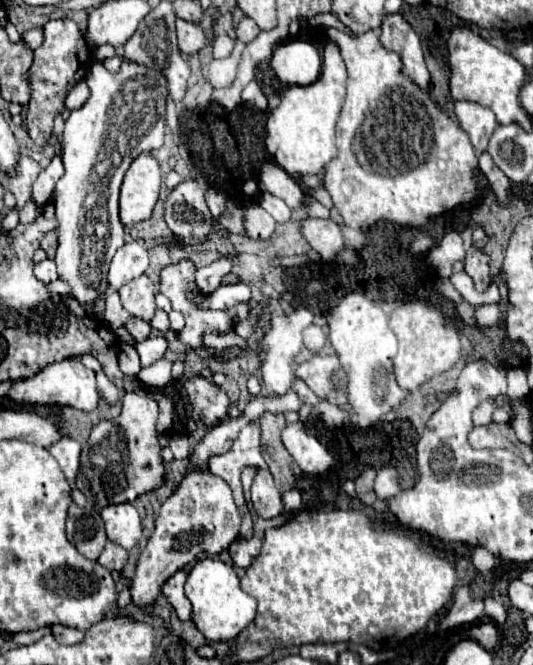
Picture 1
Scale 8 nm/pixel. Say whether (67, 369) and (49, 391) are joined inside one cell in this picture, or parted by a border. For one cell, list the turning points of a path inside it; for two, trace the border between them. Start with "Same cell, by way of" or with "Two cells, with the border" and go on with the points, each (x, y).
Same cell, by way of (56, 377)

